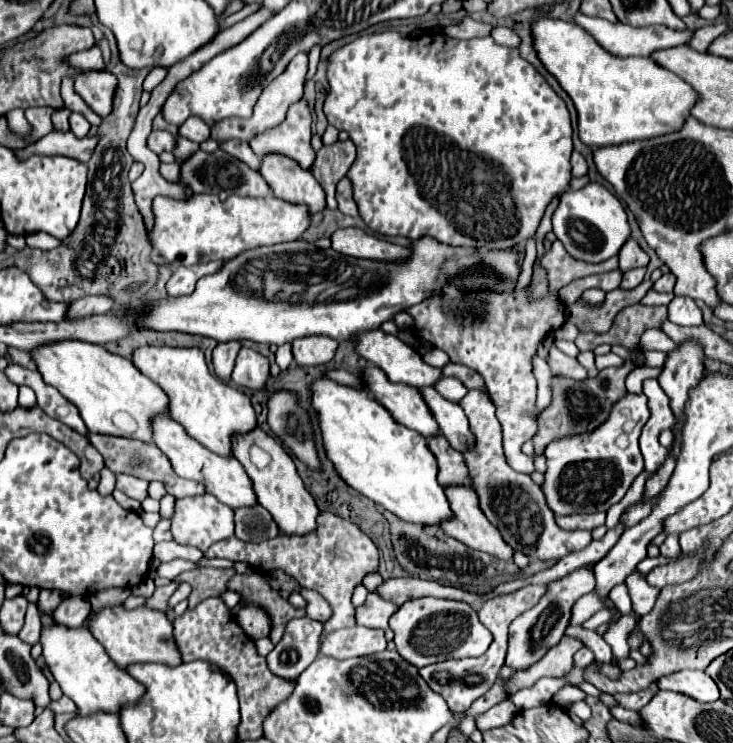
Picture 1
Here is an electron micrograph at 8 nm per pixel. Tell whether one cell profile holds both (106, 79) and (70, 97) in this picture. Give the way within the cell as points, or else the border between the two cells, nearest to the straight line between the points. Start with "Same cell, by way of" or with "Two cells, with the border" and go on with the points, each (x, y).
Two cells, with the border (74, 79), (74, 89), (77, 91), (77, 94), (80, 94), (81, 98), (89, 105), (89, 108), (101, 116), (102, 119)

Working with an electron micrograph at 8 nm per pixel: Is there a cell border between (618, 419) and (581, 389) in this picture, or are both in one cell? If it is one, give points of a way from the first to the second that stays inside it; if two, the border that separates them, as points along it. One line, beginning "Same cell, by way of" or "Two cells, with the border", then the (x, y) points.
Two cells, with the border (556, 439), (566, 435), (580, 434), (584, 431), (593, 431), (594, 427), (604, 422), (610, 407), (618, 399), (621, 399), (622, 395), (628, 392)

